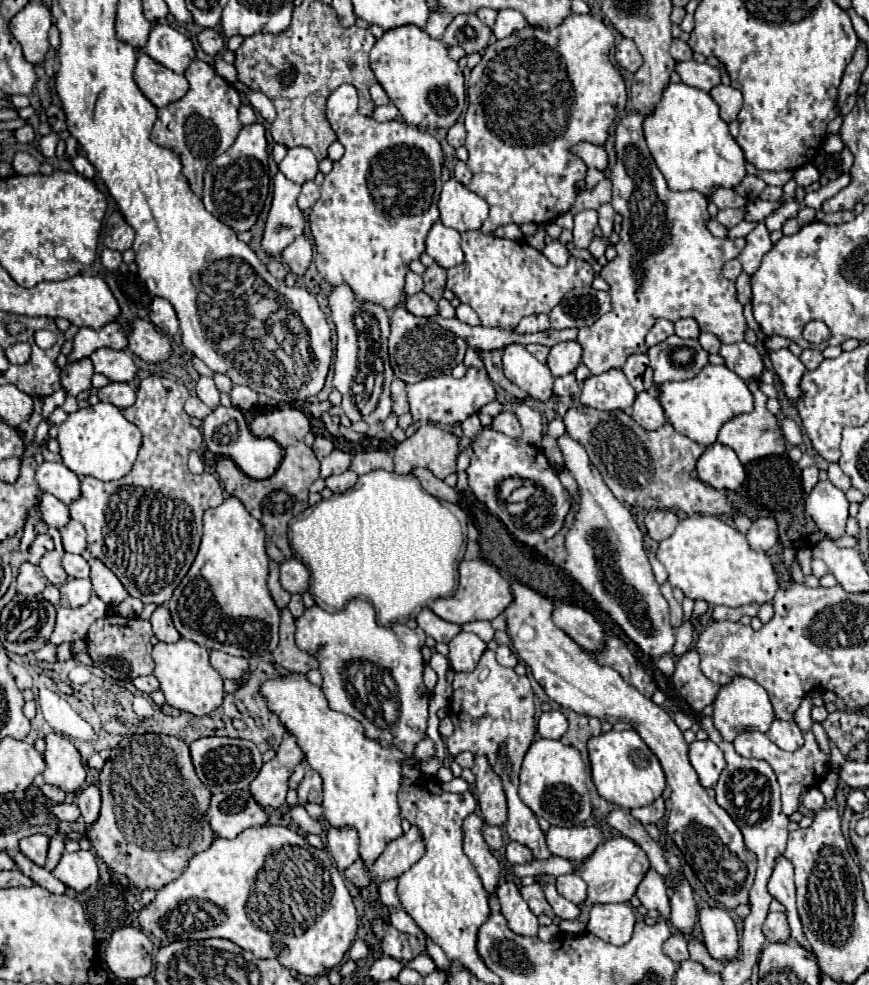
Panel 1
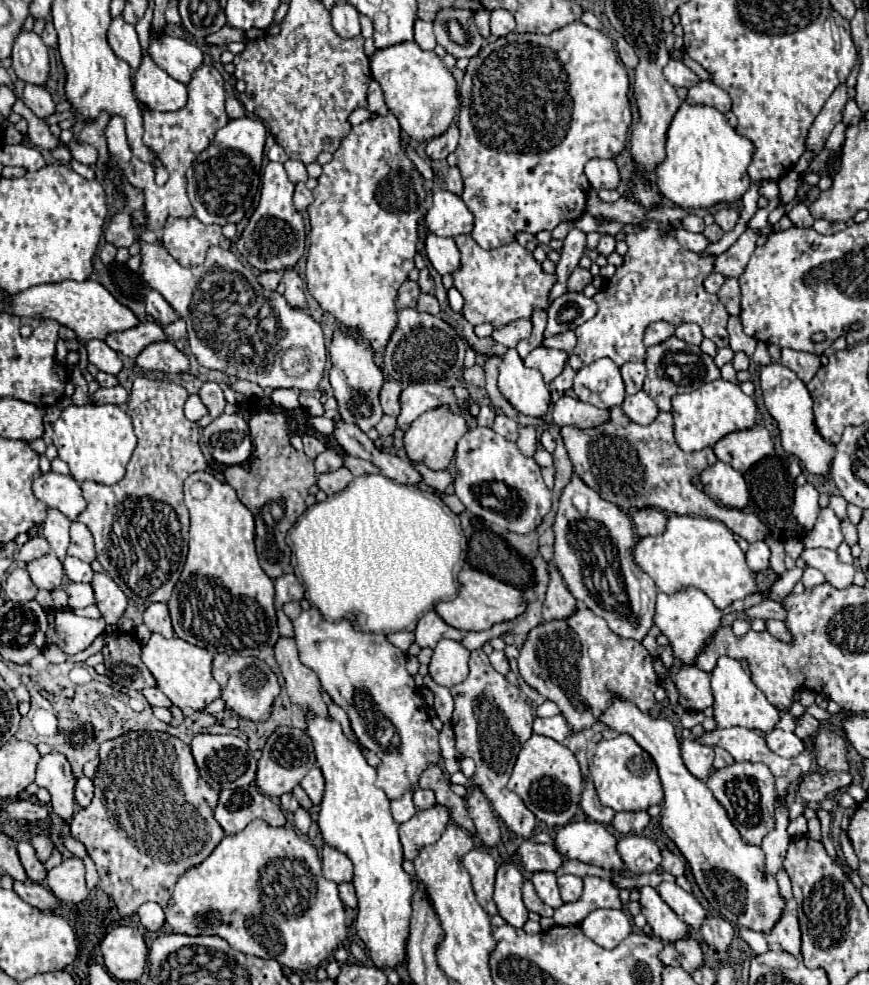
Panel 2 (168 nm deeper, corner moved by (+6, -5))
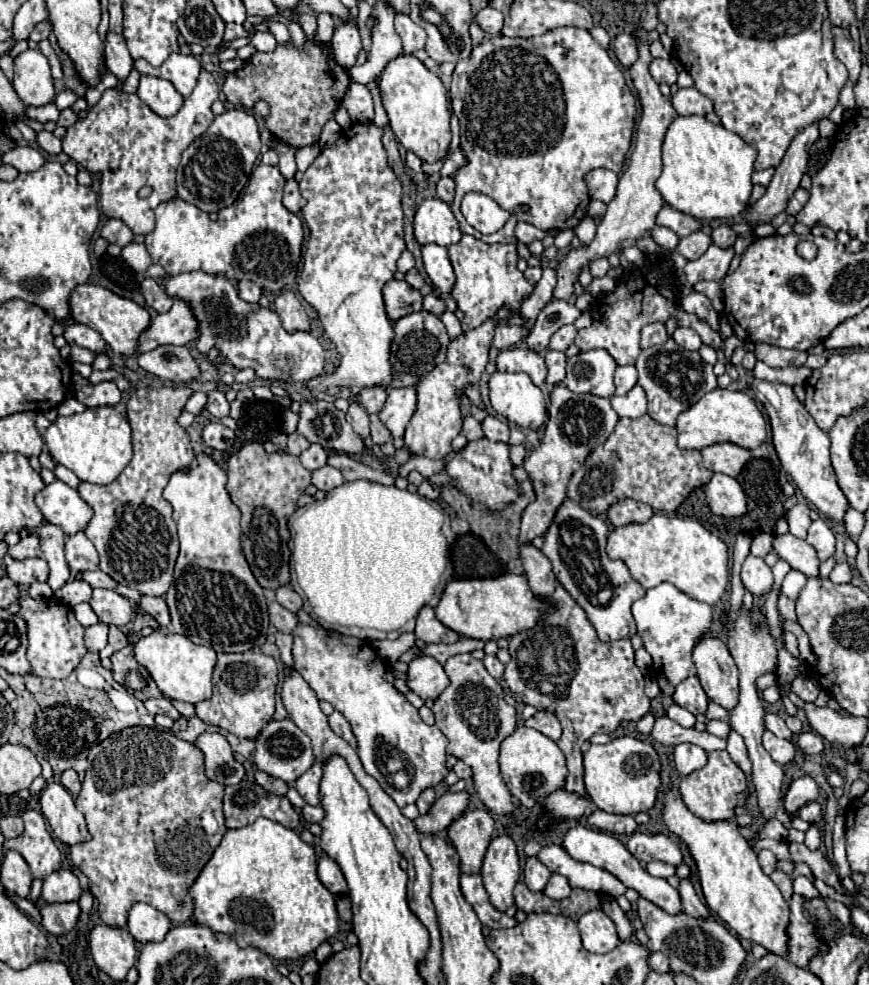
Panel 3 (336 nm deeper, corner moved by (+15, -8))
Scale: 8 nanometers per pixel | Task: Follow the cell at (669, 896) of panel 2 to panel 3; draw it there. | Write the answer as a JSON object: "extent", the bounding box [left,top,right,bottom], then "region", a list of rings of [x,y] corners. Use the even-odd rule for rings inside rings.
{"extent":[563,825,681,915],"region":[[[575,825],[573,829],[569,829],[563,837],[563,849],[577,861],[583,861],[583,863],[591,863],[599,869],[605,869],[609,871],[611,875],[615,875],[625,887],[631,887],[635,889],[643,899],[655,903],[657,907],[661,907],[663,911],[667,911],[669,915],[677,915],[681,913],[681,897],[679,897],[679,891],[673,889],[665,879],[659,879],[659,877],[651,877],[643,867],[641,863],[625,849],[625,845],[615,839],[613,835],[605,833],[605,831],[597,831],[597,829],[587,829],[583,825]]]}

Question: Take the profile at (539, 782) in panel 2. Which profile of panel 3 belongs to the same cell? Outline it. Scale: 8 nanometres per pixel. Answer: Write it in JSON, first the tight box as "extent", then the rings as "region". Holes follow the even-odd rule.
{"extent":[499,725,567,809],"region":[[[519,725],[513,735],[509,735],[501,743],[501,755],[499,755],[499,767],[503,781],[511,795],[527,809],[533,809],[535,805],[541,805],[551,793],[565,787],[567,779],[567,763],[565,755],[557,747],[555,741],[545,737],[543,733],[537,733],[535,729],[525,729]]]}

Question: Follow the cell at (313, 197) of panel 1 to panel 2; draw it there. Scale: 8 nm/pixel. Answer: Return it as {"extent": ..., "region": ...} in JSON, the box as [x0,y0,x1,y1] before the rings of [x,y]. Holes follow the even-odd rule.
{"extent":[294,182,314,212],"region":[[[298,182],[296,184],[296,192],[294,192],[294,206],[296,206],[296,210],[304,212],[312,204],[312,200],[314,200],[312,192],[302,182]]]}

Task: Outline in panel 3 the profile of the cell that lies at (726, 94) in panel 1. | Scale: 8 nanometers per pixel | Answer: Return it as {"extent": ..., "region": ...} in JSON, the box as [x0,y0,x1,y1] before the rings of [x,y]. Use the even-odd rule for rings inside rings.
{"extent":[671,87,713,115],"region":[[[695,87],[679,89],[671,97],[671,103],[679,115],[707,115],[713,111],[713,101],[699,93]]]}

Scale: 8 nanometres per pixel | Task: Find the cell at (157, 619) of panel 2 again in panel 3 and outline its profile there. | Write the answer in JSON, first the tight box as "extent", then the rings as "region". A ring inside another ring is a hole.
{"extent":[139,597,169,627],"region":[[[141,597],[139,601],[139,611],[151,615],[159,627],[169,627],[169,609],[163,597]]]}

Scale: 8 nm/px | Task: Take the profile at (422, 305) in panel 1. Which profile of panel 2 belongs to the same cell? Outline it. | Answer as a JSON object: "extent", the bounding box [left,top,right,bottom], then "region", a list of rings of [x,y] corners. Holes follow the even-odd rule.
{"extent":[418,294,440,314],"region":[[[420,294],[420,300],[418,300],[418,308],[420,312],[428,312],[428,314],[440,314],[440,306],[438,306],[438,300],[434,294]]]}

